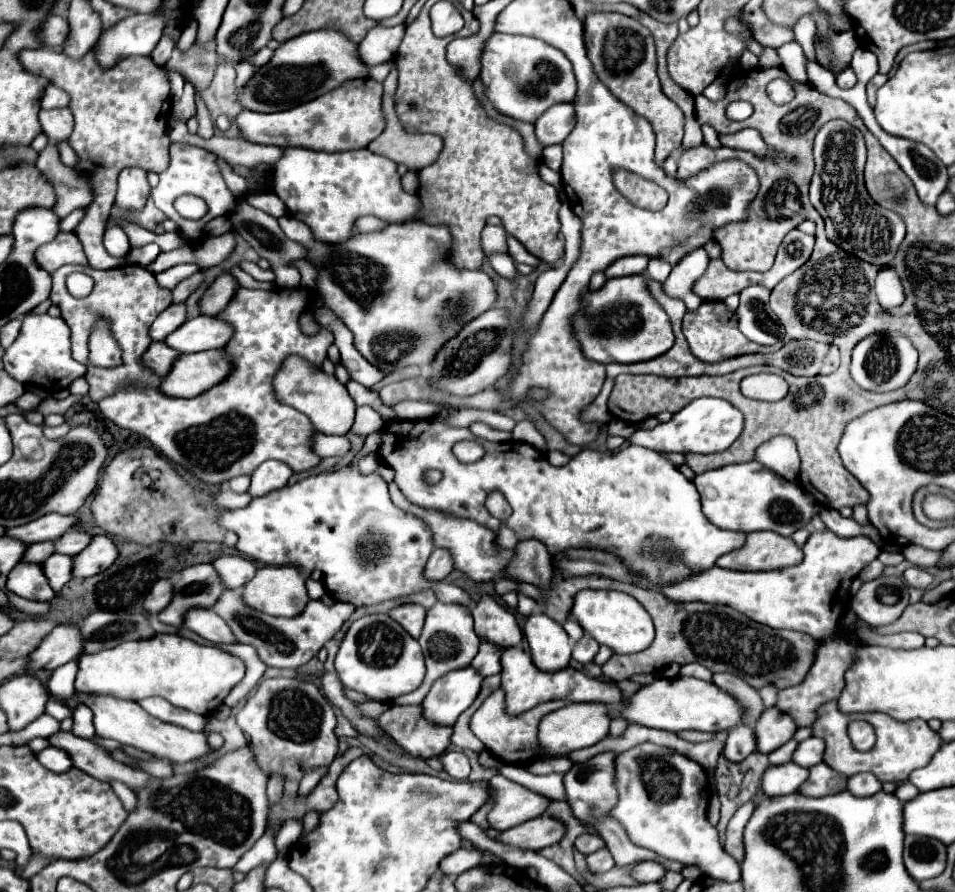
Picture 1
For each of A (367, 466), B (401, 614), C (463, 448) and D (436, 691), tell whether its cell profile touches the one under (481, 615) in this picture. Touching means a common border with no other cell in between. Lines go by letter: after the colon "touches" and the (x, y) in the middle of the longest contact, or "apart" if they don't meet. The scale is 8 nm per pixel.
A: apart
B: apart
C: apart
D: apart

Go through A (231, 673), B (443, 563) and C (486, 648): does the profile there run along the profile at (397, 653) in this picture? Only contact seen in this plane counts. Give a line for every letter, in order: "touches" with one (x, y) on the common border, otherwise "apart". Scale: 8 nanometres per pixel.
A: apart
B: apart
C: apart

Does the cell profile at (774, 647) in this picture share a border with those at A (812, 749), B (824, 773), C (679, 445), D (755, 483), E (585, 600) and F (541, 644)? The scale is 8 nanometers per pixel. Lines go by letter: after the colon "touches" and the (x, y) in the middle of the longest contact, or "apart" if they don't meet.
A: apart
B: apart
C: apart
D: apart
E: touches (636, 600)
F: touches (550, 616)

